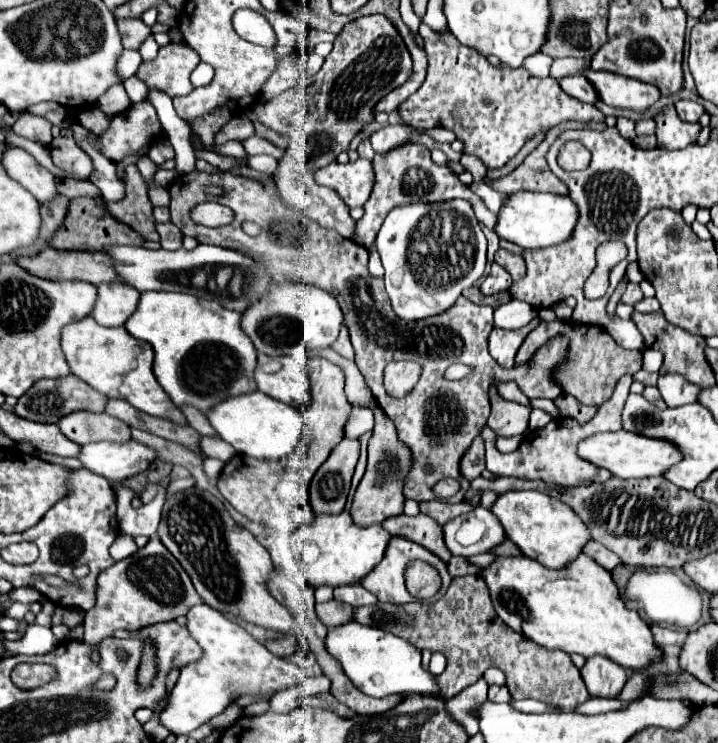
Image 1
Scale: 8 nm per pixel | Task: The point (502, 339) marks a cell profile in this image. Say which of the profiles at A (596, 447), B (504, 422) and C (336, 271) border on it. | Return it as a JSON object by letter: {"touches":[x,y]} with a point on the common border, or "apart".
{"A":"apart","B":"apart","C":{"touches":[493,357]}}

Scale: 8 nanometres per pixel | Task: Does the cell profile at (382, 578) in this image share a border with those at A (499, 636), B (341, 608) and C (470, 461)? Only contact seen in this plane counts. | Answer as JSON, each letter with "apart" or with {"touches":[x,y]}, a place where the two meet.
{"A":{"touches":[392,603]},"B":"apart","C":"apart"}

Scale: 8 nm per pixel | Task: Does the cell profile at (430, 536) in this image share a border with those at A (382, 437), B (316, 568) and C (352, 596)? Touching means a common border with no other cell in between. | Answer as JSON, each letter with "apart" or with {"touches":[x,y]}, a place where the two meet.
{"A":{"touches":[391,516]},"B":{"touches":[386,529]},"C":"apart"}

